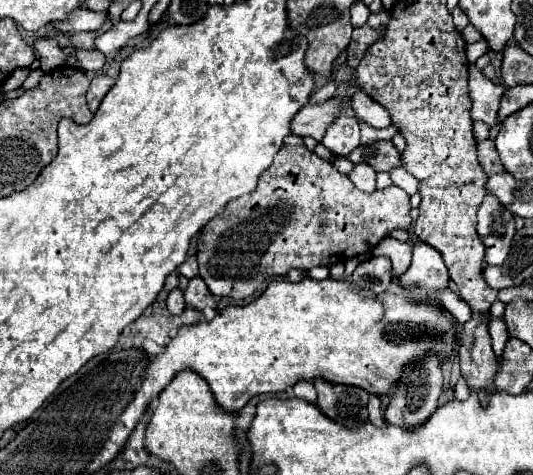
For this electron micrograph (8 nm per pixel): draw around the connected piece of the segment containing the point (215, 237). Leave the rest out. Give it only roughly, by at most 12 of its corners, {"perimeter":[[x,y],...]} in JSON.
{"perimeter":[[287,136],[253,194],[197,238],[215,296],[333,266],[409,230]]}

